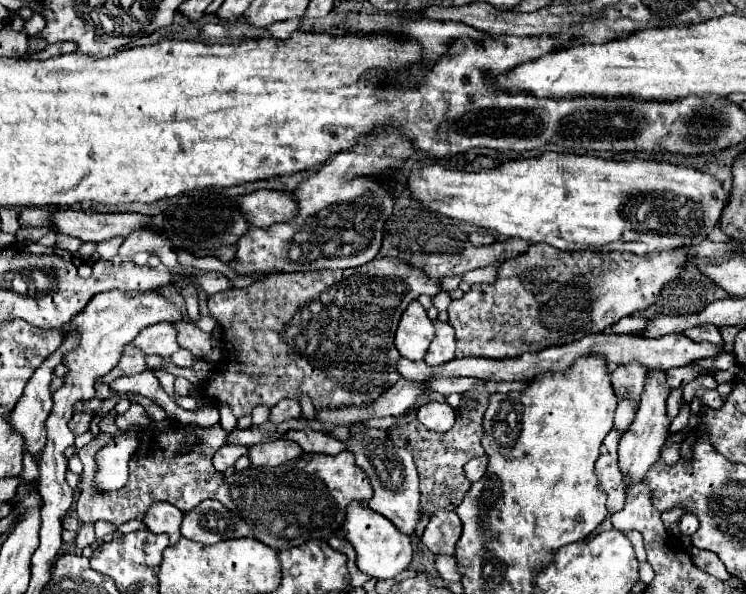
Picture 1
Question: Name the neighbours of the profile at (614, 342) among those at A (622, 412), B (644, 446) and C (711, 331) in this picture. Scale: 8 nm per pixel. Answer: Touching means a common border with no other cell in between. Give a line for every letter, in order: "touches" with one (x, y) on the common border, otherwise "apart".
A: apart
B: touches (657, 368)
C: touches (700, 341)

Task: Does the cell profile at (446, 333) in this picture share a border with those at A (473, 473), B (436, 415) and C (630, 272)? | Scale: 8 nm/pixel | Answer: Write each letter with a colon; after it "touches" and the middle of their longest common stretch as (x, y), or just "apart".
A: apart
B: apart
C: touches (454, 336)

